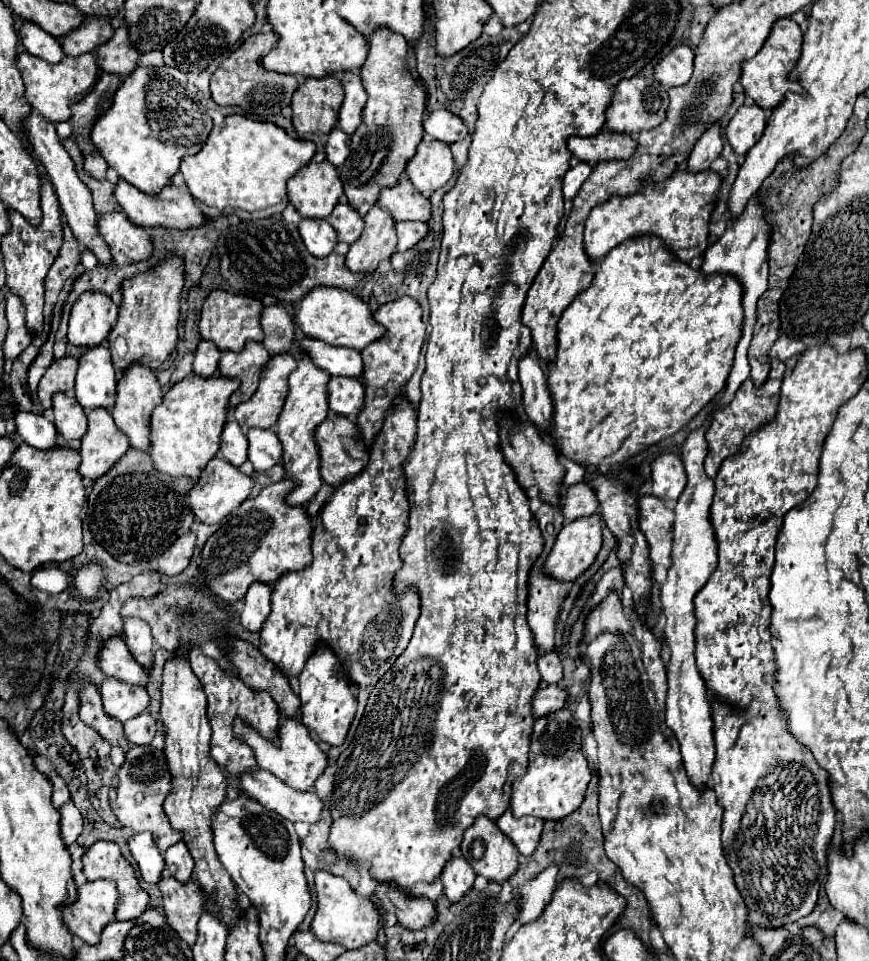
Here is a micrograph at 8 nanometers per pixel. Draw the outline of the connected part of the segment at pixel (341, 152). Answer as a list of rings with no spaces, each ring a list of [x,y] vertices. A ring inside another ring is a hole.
[[[334,128],[328,134],[328,142],[326,142],[326,158],[330,164],[338,166],[344,164],[344,160],[350,156],[350,148],[348,148],[348,134],[342,132],[340,128]]]

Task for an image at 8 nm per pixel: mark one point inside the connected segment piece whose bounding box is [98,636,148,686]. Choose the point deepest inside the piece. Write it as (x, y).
(115, 661)

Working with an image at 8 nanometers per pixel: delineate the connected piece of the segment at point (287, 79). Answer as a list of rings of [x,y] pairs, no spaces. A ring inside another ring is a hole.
[[[262,32],[246,38],[244,44],[236,52],[232,52],[214,72],[210,82],[212,100],[220,106],[240,106],[246,114],[258,116],[258,120],[280,114],[282,108],[290,106],[292,94],[298,88],[298,78],[292,74],[270,72],[260,64],[260,60],[274,48],[274,44],[278,44],[278,34],[274,32]]]

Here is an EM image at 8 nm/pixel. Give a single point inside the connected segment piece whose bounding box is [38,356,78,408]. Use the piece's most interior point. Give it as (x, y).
(60, 377)

